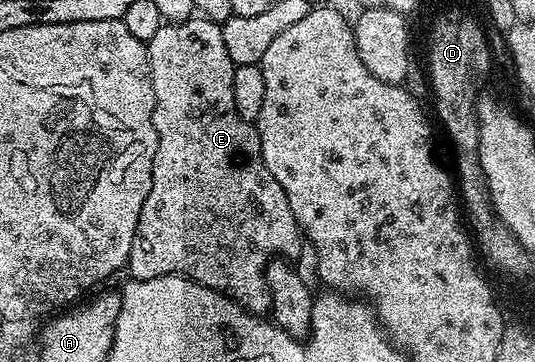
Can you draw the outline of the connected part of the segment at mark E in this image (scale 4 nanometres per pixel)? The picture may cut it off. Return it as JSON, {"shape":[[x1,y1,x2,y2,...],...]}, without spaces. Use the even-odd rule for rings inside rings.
{"shape":[[191,16,183,22,166,22,156,36,148,43,148,64,152,76,152,92,154,93,154,127,158,133,158,147,152,164,152,188,148,192,148,200,144,200,144,208,140,208,140,220,136,224,136,232,130,249,128,271,131,279,146,283,153,278,167,276,185,276,195,282,203,282,213,290,229,291,229,286,238,286,242,278,263,277,268,259,275,253,274,246,282,246,285,242,294,242,300,238,298,221,292,216,292,208,288,208,288,196,284,196,284,188,276,184,276,176,268,172,260,152,260,136,255,123,246,122,236,112,236,100,232,100,232,76,235,64,228,56,228,48,224,48,224,36,221,25,210,18]]}

